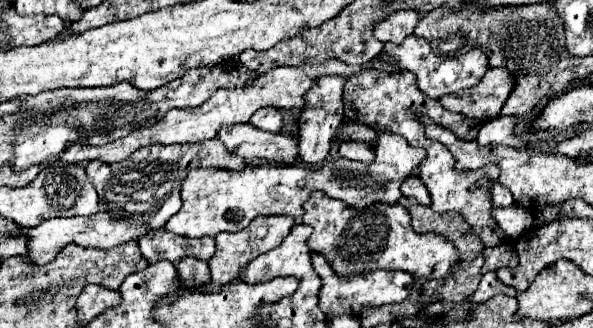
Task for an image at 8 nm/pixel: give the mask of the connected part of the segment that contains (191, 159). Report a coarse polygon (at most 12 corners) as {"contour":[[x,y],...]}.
{"contour":[[216,138],[88,162],[98,214],[24,228],[30,260],[164,228],[192,168],[244,170]]}

